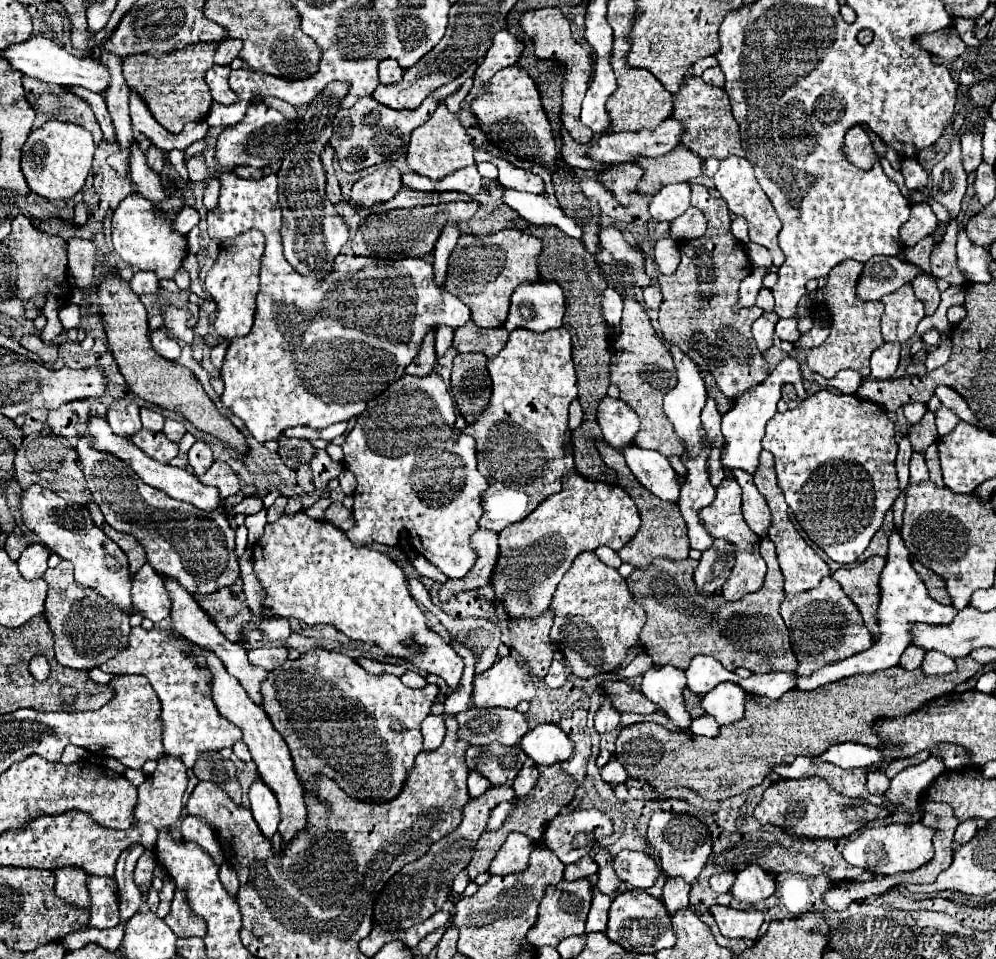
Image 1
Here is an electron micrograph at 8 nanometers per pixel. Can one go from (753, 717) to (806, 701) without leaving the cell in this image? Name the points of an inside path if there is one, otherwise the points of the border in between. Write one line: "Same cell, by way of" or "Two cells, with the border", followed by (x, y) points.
Same cell, by way of (783, 720)

